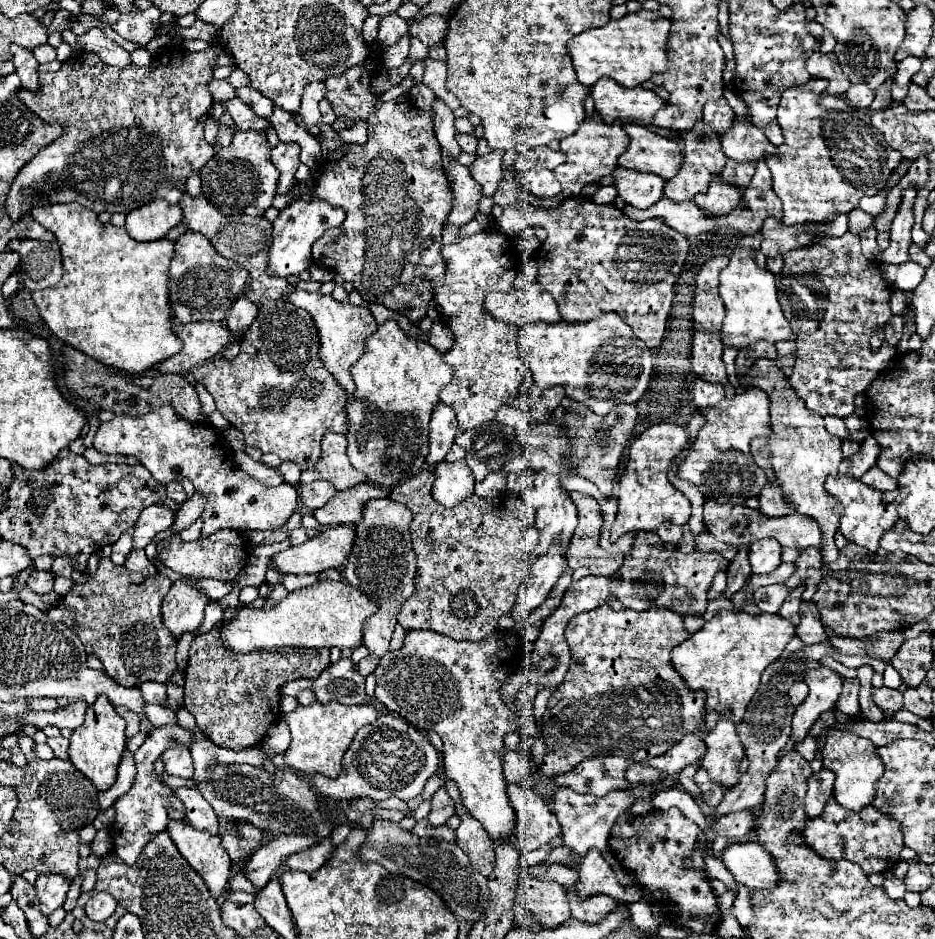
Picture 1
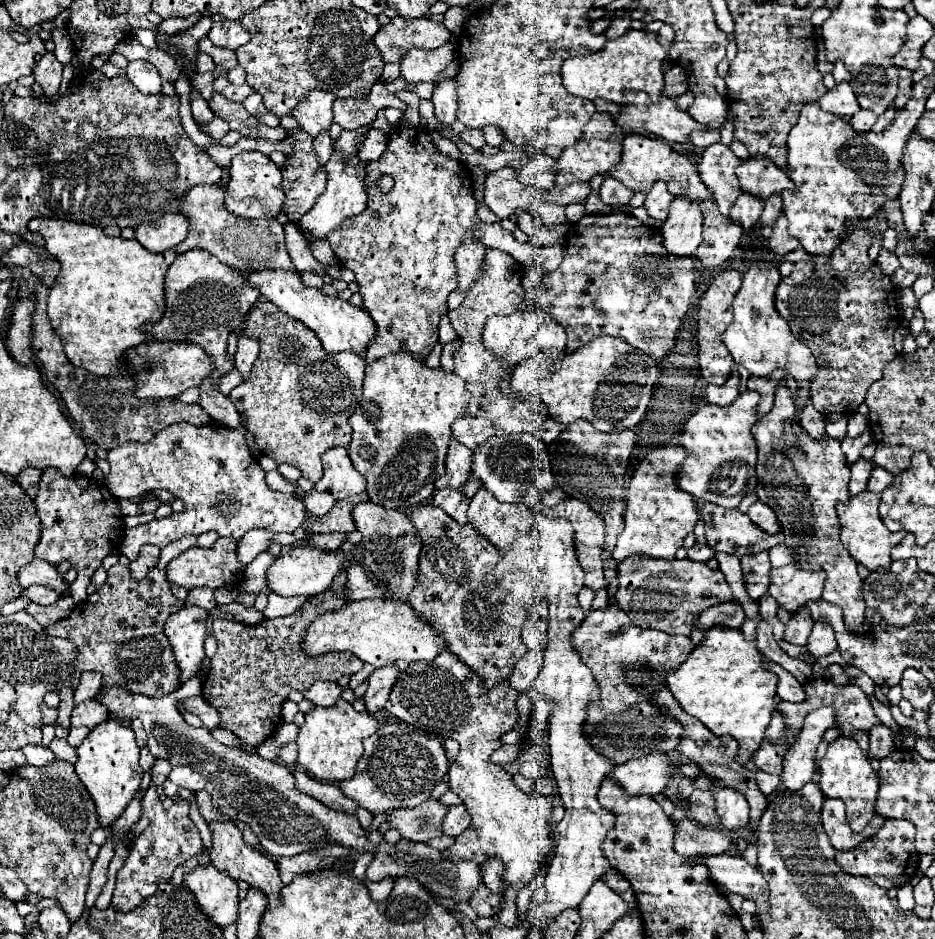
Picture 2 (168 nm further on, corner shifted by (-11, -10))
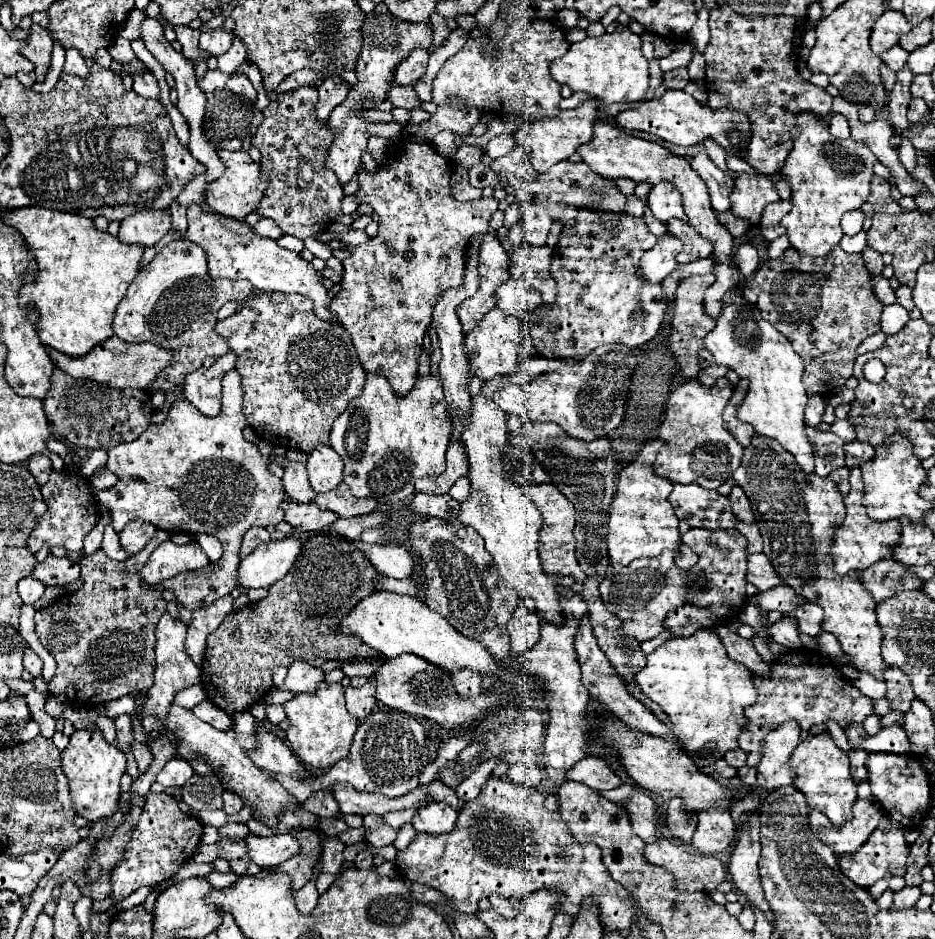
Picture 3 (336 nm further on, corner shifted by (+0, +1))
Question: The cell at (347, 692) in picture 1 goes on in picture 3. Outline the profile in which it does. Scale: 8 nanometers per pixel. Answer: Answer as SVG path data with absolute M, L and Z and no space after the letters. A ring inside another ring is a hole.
M293 662L289 666L287 678L283 682L283 690L291 690L291 692L305 692L305 694L313 694L317 690L317 684L323 682L325 674L321 668L313 668L307 662Z

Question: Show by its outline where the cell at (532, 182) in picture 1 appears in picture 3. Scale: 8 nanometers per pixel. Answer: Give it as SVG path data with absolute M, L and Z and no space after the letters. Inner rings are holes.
M533 202L523 208L521 224L523 224L523 246L541 246L547 242L553 218L549 216L543 204Z

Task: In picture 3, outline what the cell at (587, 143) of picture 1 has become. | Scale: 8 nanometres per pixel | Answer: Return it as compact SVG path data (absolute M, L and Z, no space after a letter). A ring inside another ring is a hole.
M589 98L573 110L563 110L553 120L539 120L539 122L533 122L533 124L525 124L517 129L513 135L517 144L524 146L527 150L527 157L531 160L533 168L537 172L547 172L553 164L567 160L571 154L577 152L577 148L581 144L591 140L595 122L597 122L597 100Z

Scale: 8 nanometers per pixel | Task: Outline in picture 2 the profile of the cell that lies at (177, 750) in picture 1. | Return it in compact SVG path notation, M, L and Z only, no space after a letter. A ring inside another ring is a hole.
M174 767L164 783L164 793L166 797L174 797L180 789L190 789L190 791L202 791L204 789L204 779L200 777L200 773L192 771L190 767Z

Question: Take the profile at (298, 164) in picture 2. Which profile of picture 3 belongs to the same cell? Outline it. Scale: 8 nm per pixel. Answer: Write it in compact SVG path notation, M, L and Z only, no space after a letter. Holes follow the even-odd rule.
M309 86L285 92L263 110L265 120L253 136L253 146L261 153L260 169L269 181L257 212L263 218L273 218L285 234L301 240L329 228L341 214L343 198L343 186L323 166L333 136L327 124L319 124L315 118L317 98L317 90Z

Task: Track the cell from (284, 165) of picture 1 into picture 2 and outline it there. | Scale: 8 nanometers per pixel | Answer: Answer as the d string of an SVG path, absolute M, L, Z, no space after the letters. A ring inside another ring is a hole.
M326 131L326 133L320 133L320 135L314 139L314 151L316 151L320 163L326 163L326 161L330 159L330 155L332 155L334 149L332 149L332 139L330 139L328 131Z

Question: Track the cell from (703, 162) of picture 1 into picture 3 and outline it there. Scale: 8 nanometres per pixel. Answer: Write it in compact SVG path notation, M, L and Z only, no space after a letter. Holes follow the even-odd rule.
M667 232L659 242L641 256L641 274L649 282L663 282L677 268L677 254L683 248L683 240Z

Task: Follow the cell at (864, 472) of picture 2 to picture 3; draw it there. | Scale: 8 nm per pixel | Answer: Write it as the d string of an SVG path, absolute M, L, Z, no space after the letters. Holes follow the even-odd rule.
M843 466L843 468L835 468L833 472L831 472L831 480L835 482L835 486L837 486L837 490L845 496L847 492L849 492L849 468L847 466Z

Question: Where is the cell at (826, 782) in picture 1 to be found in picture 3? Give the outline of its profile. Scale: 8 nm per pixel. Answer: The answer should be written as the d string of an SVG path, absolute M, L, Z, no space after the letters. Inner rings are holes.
M857 798L853 806L853 818L843 826L835 826L823 812L815 808L809 812L809 824L813 834L825 842L835 854L851 854L869 838L869 834L877 828L881 812L881 804L873 798Z

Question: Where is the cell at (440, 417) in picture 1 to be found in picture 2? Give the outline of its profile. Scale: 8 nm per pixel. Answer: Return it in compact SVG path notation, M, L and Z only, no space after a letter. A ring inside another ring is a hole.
M452 439L448 451L448 471L434 483L434 489L444 489L444 487L462 489L464 483L470 479L470 475L472 475L472 451L468 451L468 447Z

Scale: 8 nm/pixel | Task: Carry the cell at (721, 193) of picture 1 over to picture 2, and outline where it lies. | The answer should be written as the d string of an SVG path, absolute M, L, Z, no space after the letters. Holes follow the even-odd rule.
M716 209L704 215L702 225L704 239L696 251L696 259L702 263L702 267L718 267L732 257L740 243L742 231L736 227L736 223L728 223L728 217L720 215Z

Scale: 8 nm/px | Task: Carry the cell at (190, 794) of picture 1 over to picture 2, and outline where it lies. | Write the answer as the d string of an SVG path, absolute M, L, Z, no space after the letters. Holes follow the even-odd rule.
M228 821L228 823L210 823L210 829L212 829L212 849L210 849L210 857L212 857L212 865L232 877L232 879L242 879L246 883L250 883L250 887L258 887L266 893L268 897L268 905L270 907L276 907L276 903L280 903L280 887L282 887L282 881L280 881L280 875L276 871L276 865L274 861L264 853L264 851L258 851L256 847L250 847L246 845L242 833L238 831L238 827Z

